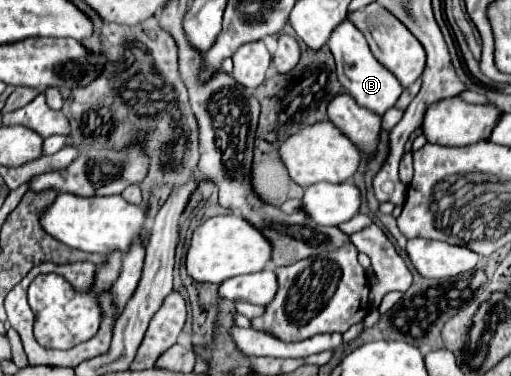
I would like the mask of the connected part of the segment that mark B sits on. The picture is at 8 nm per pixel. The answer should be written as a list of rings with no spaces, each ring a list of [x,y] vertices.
[[[345,19],[331,35],[329,39],[329,49],[335,57],[335,65],[337,65],[337,77],[341,79],[341,85],[345,89],[345,93],[349,93],[361,107],[375,111],[377,115],[383,115],[387,109],[391,109],[395,105],[395,101],[399,99],[399,95],[403,93],[401,83],[397,81],[397,77],[385,69],[369,51],[369,45],[363,37],[363,33],[349,21]]]

